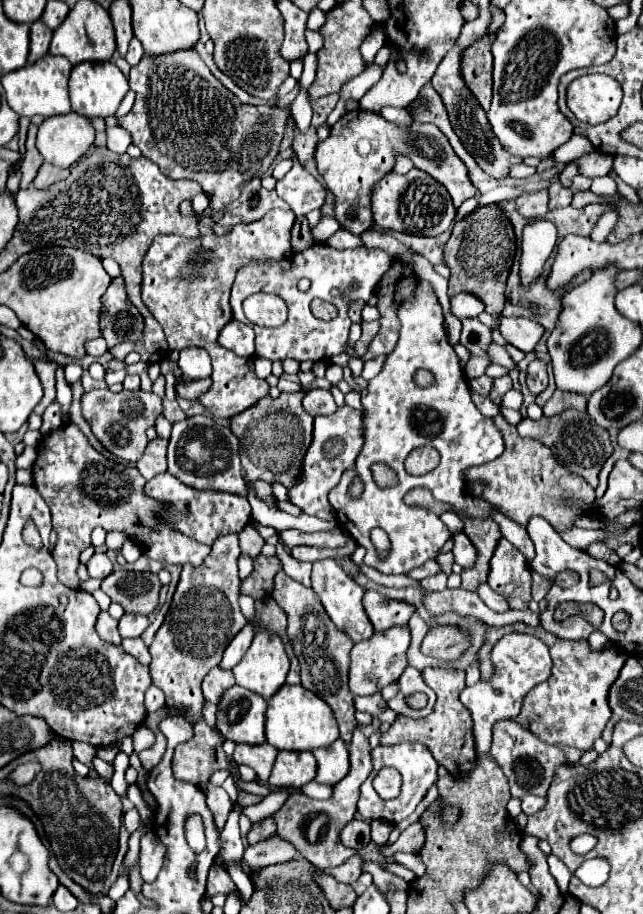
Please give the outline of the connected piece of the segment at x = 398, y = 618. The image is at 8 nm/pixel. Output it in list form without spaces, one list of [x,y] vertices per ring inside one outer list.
[[[366,590],[364,608],[376,632],[388,630],[392,626],[404,626],[414,614],[414,606],[398,600],[384,598],[376,590]]]

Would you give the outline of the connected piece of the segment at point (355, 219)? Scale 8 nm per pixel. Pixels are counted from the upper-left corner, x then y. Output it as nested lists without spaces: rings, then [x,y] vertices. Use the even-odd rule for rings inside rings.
[[[352,110],[330,128],[330,136],[318,142],[314,152],[318,172],[324,178],[328,190],[334,194],[336,220],[348,232],[360,236],[364,230],[372,228],[374,220],[370,210],[370,190],[374,182],[384,178],[394,168],[394,154],[410,156],[416,168],[428,172],[434,180],[444,184],[452,196],[454,206],[460,206],[464,200],[478,194],[478,190],[466,178],[464,162],[458,160],[450,148],[450,142],[438,128],[434,128],[434,124],[414,122],[414,126],[406,130],[386,122],[376,112]]]

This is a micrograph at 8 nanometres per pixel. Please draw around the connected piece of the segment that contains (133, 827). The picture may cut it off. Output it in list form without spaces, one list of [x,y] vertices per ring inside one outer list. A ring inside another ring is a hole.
[[[132,808],[132,810],[124,812],[124,824],[126,824],[126,828],[128,828],[128,832],[130,832],[130,834],[132,834],[132,832],[136,832],[136,830],[142,826],[142,820],[140,820],[140,814],[138,814],[138,810],[136,810],[136,808]]]

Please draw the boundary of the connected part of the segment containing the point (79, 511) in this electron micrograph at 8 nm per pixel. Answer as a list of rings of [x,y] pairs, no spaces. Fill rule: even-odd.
[[[62,424],[58,430],[42,436],[36,454],[38,456],[32,468],[32,478],[34,488],[52,510],[52,526],[58,534],[52,556],[58,564],[58,580],[62,584],[70,588],[80,586],[76,576],[80,562],[78,558],[80,552],[90,546],[90,532],[96,526],[108,532],[126,532],[126,536],[140,546],[142,556],[164,564],[200,566],[210,554],[208,546],[202,546],[168,526],[162,516],[170,514],[172,506],[158,504],[158,500],[150,500],[146,496],[146,480],[138,476],[134,466],[126,468],[96,452],[76,424]]]

